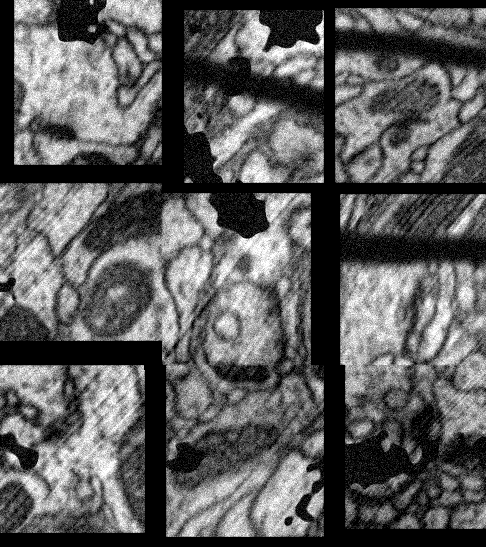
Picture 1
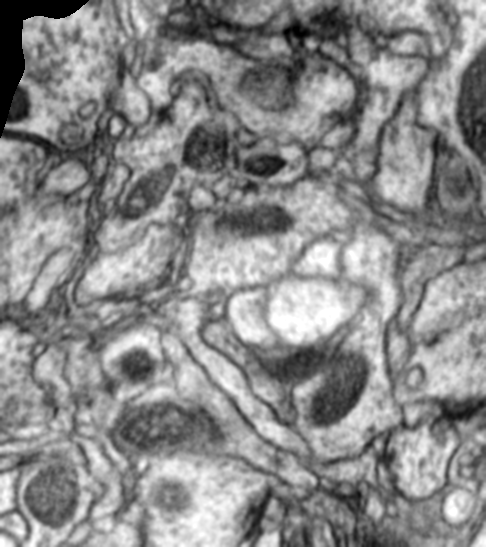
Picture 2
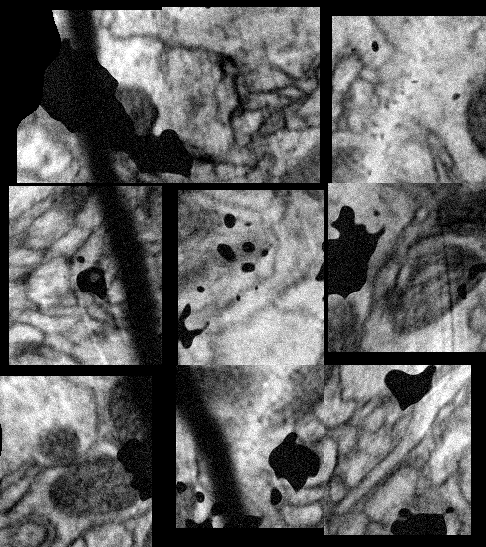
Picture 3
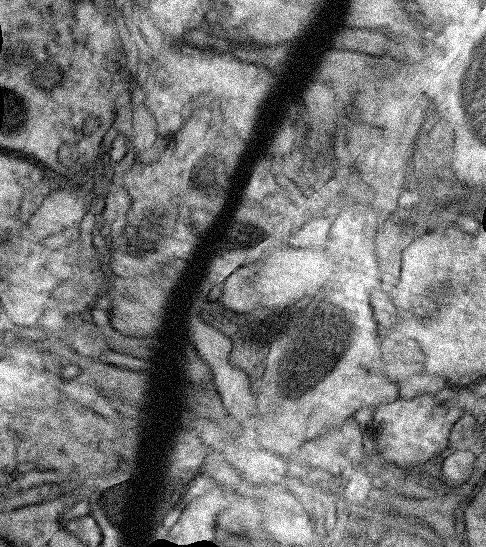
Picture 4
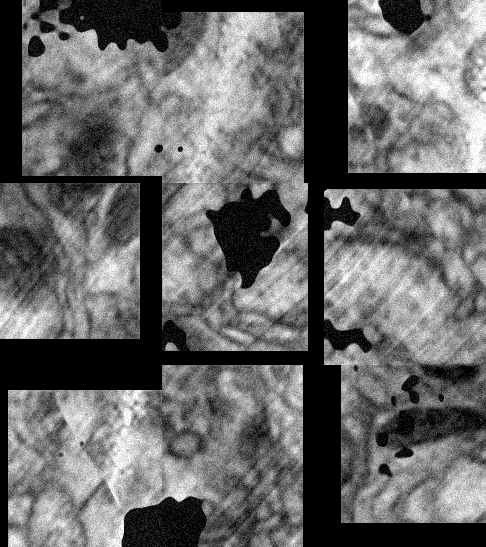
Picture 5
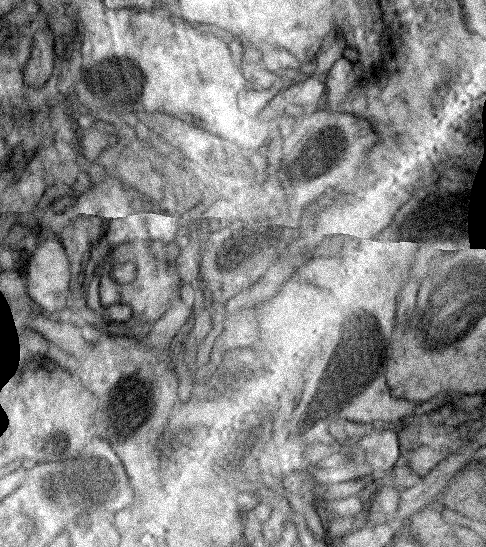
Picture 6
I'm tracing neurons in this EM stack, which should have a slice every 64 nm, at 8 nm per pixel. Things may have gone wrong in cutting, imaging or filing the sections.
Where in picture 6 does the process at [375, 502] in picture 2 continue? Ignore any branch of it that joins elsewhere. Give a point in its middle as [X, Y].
[384, 506]

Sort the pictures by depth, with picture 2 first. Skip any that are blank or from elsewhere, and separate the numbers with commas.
2, 4, 5, 1, 6, 3

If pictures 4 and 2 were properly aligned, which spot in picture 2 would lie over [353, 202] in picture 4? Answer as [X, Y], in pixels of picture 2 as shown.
[367, 231]

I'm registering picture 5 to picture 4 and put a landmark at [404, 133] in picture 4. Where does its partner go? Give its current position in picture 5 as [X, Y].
[434, 134]

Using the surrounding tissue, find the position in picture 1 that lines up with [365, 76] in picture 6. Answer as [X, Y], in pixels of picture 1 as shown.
[40, 433]

